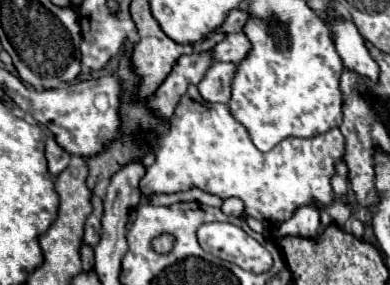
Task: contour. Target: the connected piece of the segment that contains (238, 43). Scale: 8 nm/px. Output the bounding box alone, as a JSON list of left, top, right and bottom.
[213,33,251,63]

